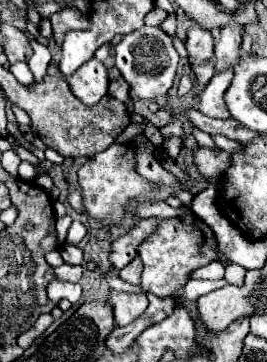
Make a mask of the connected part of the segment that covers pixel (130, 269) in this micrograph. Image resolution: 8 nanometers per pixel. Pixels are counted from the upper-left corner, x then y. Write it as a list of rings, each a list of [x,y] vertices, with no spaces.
[[[135,258],[135,260],[131,260],[131,264],[127,264],[123,270],[119,270],[119,276],[129,284],[139,284],[141,282],[141,270],[143,270],[143,264],[139,258]]]

